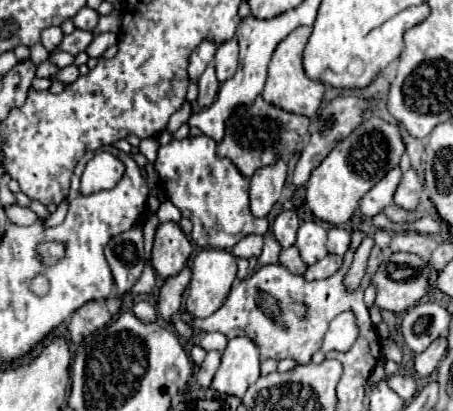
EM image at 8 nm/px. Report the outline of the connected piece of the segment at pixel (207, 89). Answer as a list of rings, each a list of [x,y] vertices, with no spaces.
[[[210,64],[198,80],[198,104],[202,108],[208,108],[214,102],[214,98],[218,94],[218,86],[220,86],[220,82],[216,80],[216,70]]]

